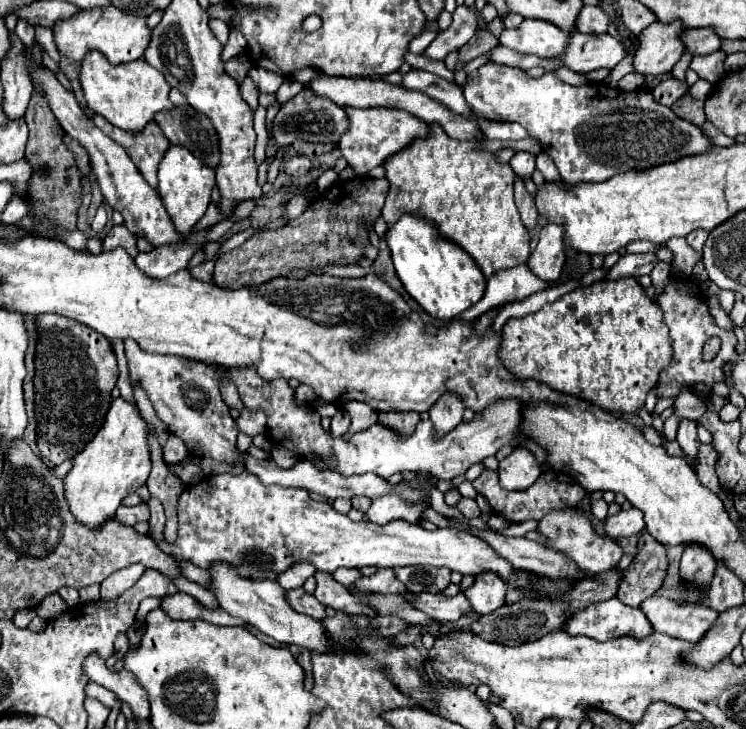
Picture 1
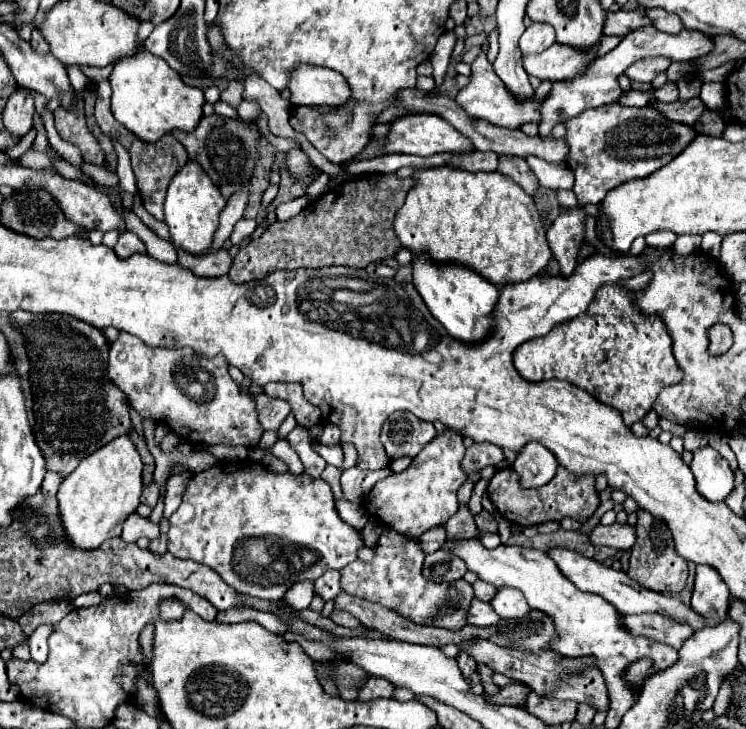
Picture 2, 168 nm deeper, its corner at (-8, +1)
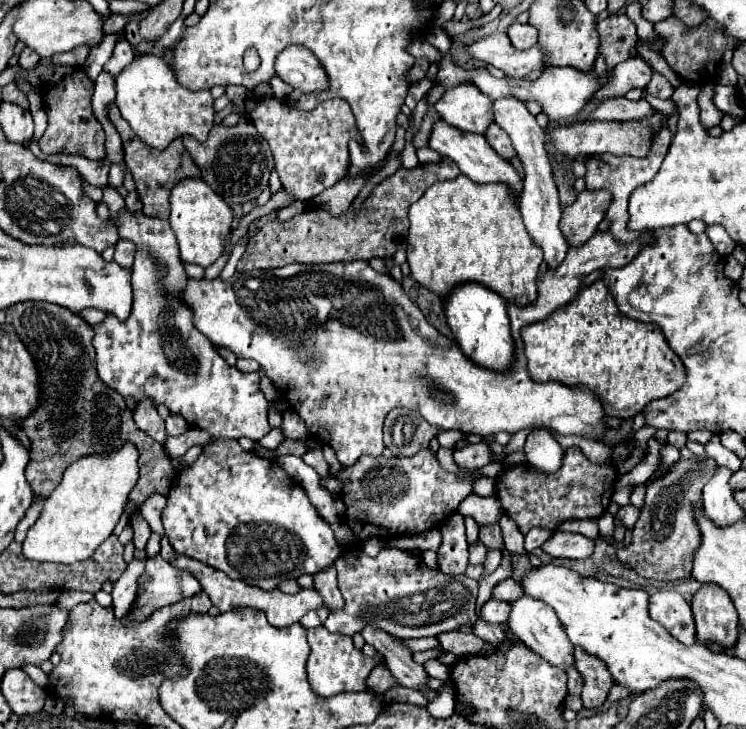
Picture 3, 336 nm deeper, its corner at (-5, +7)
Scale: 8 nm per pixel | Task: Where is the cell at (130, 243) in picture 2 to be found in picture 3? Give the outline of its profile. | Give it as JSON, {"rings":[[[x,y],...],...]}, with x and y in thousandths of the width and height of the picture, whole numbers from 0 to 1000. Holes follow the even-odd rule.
{"rings":[[[160,329],[154,337],[154,359],[162,368],[176,368],[178,365],[178,351],[181,351],[181,337],[173,329]]]}

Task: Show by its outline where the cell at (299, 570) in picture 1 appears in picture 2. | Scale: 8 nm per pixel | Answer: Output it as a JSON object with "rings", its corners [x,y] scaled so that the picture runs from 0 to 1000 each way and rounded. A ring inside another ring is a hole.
{"rings":[[[397,798],[397,804],[391,804],[381,823],[394,831],[397,837],[405,837],[405,834],[413,834],[416,831],[416,823],[421,818],[421,798]]]}

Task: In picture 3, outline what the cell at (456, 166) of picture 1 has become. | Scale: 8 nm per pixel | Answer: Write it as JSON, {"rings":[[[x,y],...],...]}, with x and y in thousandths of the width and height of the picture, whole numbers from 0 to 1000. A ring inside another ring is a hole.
{"rings":[[[618,239],[610,247],[580,252],[556,280],[551,280],[546,359],[556,387],[588,409],[597,409],[615,390],[639,387],[693,420],[714,417],[714,412],[720,412],[720,373],[728,359],[728,346],[706,321],[696,283],[682,263],[685,261],[677,258],[677,252],[637,252]]]}

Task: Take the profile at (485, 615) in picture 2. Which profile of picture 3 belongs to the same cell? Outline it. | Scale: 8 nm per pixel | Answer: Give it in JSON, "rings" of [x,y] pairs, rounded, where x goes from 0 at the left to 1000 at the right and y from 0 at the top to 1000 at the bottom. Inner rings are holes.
{"rings":[[[655,823],[645,834],[645,848],[653,856],[674,856],[682,848],[682,829],[674,823]]]}

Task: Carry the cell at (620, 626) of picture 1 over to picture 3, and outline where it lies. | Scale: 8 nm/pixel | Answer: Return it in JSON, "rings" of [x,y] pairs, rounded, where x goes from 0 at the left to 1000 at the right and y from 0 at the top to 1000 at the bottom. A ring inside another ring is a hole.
{"rings":[[[883,809],[873,818],[870,842],[875,850],[891,859],[891,864],[916,883],[932,883],[932,853],[926,829],[905,809]]]}

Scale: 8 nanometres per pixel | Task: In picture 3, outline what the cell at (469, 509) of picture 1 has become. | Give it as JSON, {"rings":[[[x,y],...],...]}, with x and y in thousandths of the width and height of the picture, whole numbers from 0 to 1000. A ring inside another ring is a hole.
{"rings":[[[658,719],[658,722],[645,722],[642,727],[642,741],[645,746],[650,746],[658,754],[674,754],[674,735],[672,735],[672,724],[669,719]]]}

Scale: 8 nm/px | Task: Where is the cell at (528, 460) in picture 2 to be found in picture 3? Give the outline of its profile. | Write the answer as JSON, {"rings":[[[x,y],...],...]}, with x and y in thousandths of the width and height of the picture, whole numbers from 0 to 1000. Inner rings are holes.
{"rings":[[[714,590],[704,606],[706,634],[731,650],[741,650],[755,636],[755,615],[736,590]]]}

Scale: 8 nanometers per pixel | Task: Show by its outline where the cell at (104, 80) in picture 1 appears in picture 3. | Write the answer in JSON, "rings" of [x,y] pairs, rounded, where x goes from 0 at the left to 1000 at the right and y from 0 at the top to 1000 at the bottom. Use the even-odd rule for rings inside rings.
{"rings":[[[192,74],[181,80],[157,104],[157,137],[162,159],[173,167],[178,181],[200,200],[221,206],[235,189],[259,187],[261,192],[275,192],[283,173],[288,170],[286,132],[280,123],[259,126],[237,115],[227,88],[218,80]]]}

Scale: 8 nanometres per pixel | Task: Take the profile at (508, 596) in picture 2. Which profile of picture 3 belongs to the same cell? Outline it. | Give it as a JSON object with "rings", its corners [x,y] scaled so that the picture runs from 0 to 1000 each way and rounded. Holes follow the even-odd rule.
{"rings":[[[701,818],[693,826],[685,826],[685,831],[688,831],[685,845],[682,845],[685,870],[693,872],[696,878],[701,878],[728,905],[733,905],[736,911],[752,916],[755,922],[760,922],[763,916],[768,916],[768,911],[771,911],[768,886],[763,883],[763,875],[757,872],[757,864],[752,861],[752,853],[747,850],[747,842],[741,840],[741,834],[736,834],[731,826],[714,820],[714,818]]]}

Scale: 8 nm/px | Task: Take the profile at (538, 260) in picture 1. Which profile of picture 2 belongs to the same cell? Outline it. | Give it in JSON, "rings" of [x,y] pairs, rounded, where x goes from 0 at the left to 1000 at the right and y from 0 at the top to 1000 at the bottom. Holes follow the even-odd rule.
{"rings":[[[764,285],[751,294],[732,318],[732,329],[753,379],[764,379],[772,368],[772,351],[783,332],[783,296],[780,285]]]}

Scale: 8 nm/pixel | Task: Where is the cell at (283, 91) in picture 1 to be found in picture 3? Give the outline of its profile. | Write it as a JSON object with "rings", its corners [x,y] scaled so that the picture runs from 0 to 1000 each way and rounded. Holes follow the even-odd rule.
{"rings":[[[371,103],[361,110],[361,115],[366,122],[367,132],[375,136],[383,134],[393,125],[393,121],[379,112]]]}

